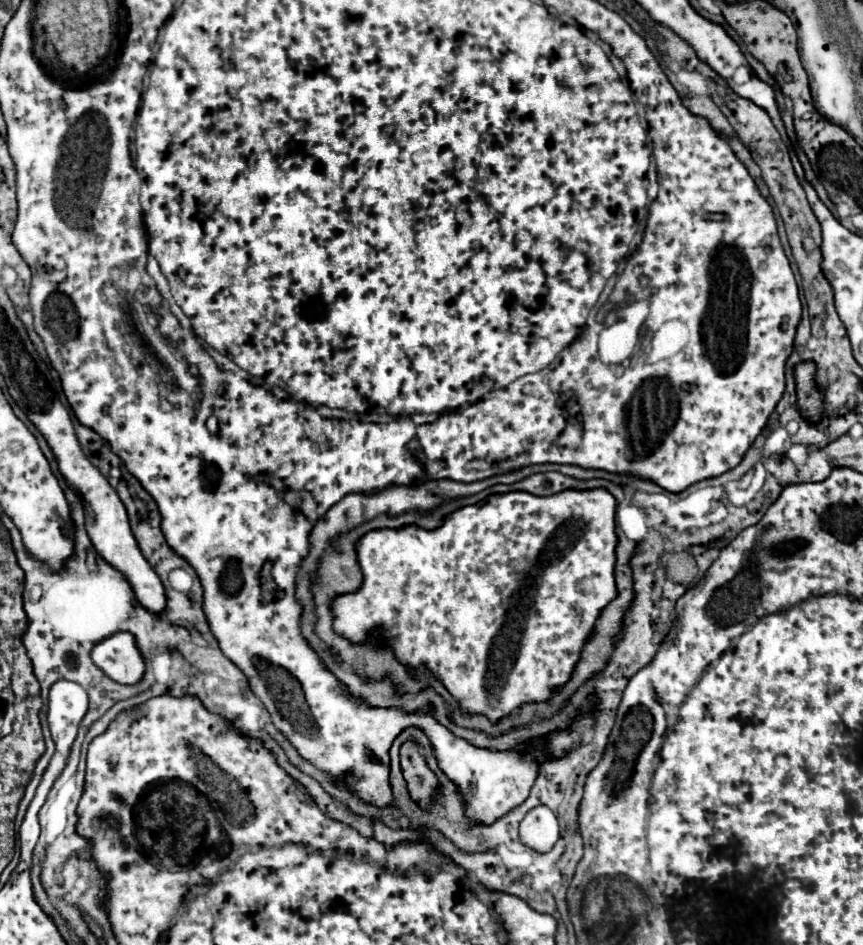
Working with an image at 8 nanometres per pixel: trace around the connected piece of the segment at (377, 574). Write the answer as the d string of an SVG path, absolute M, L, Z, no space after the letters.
M606 489L562 491L550 497L536 497L524 491L514 491L504 495L490 495L484 503L458 509L436 531L424 531L414 525L408 525L398 531L392 529L370 531L358 541L358 561L364 573L364 585L358 593L336 597L334 629L336 633L350 639L352 643L364 643L368 639L370 627L382 627L386 631L386 639L394 641L396 657L402 663L412 667L428 665L432 673L446 685L446 689L462 703L464 711L484 713L492 721L498 721L500 717L506 717L508 713L516 711L524 701L546 701L554 687L564 685L570 679L570 673L580 657L582 645L594 629L596 617L600 615L602 607L606 607L612 601L612 597L616 597L614 549L618 537L614 531L614 513L616 513L616 501Z

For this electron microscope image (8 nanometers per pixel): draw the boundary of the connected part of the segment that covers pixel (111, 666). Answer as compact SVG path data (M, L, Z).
M116 633L98 643L91 659L108 677L124 685L134 685L144 675L144 657L136 649L130 633Z

